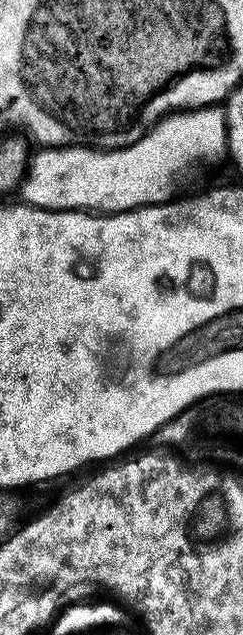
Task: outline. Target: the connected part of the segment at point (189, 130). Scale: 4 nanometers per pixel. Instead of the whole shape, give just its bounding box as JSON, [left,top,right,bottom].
[19,106,227,213]

